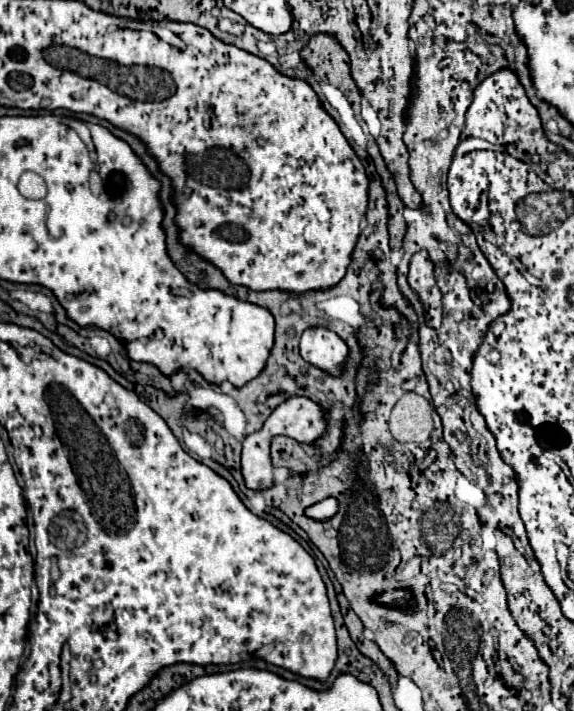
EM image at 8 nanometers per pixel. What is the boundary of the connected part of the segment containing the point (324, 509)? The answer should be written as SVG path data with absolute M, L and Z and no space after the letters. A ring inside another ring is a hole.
M330 497L307 507L304 514L309 519L319 519L319 523L325 523L327 519L333 519L337 515L337 511L339 511L339 503L336 498Z

